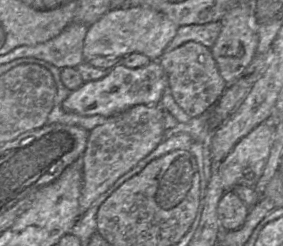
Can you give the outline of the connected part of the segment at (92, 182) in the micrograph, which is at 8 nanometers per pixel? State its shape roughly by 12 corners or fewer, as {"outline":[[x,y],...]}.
{"outline":[[135,105],[92,129],[80,216],[165,138],[163,109]]}

